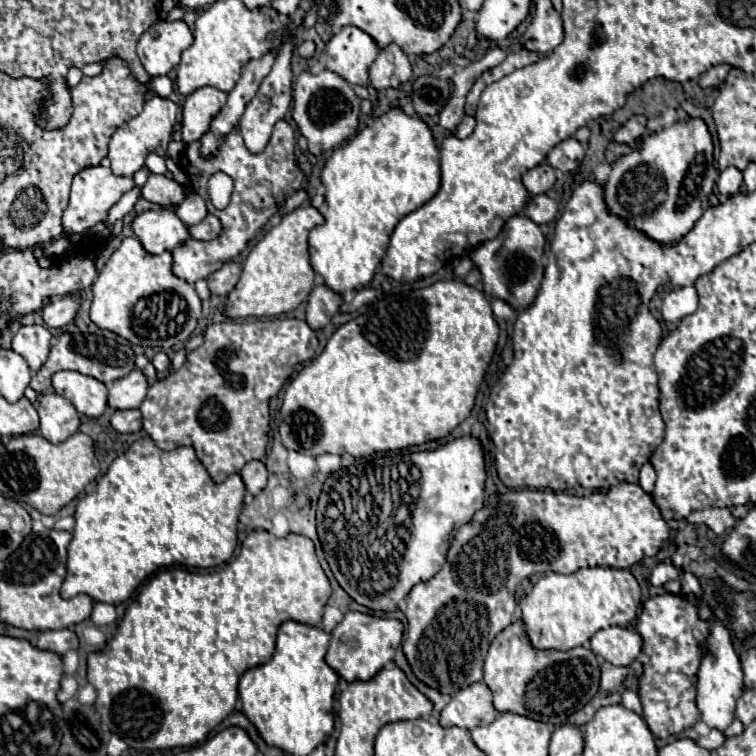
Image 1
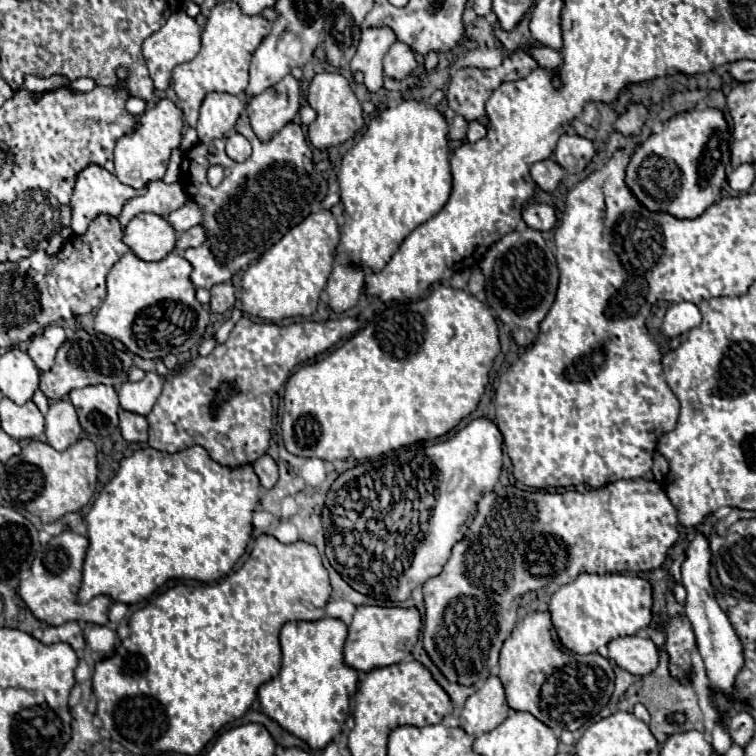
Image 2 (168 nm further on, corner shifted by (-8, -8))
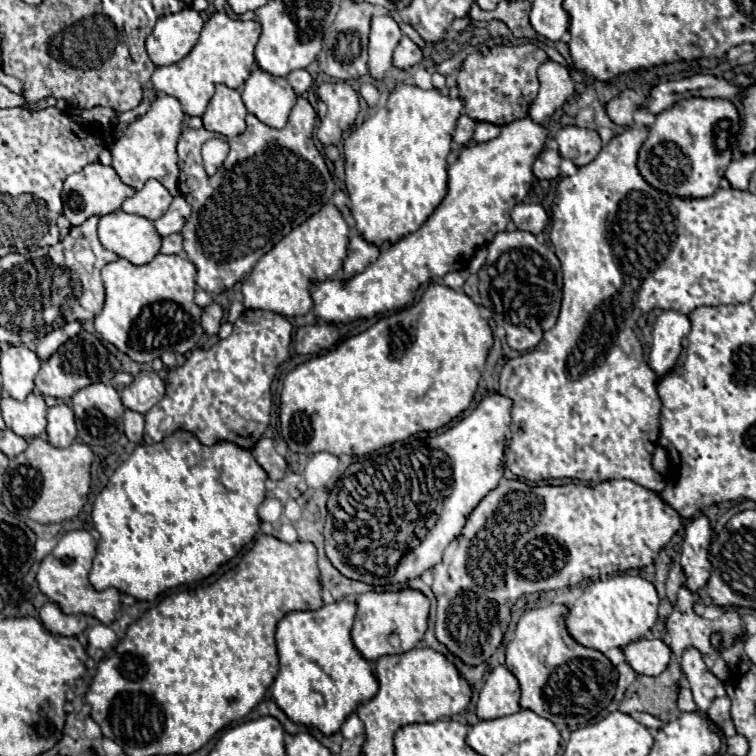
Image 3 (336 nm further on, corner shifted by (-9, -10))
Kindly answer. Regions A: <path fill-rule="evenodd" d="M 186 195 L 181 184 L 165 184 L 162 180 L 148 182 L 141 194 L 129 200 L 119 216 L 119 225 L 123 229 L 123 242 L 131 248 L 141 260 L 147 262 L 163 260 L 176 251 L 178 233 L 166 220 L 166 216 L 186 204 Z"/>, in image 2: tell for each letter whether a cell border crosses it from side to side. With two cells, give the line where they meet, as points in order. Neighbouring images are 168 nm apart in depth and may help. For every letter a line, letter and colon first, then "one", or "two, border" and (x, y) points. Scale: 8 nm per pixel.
A: two, border (165, 217), (151, 212), (137, 213), (123, 230)

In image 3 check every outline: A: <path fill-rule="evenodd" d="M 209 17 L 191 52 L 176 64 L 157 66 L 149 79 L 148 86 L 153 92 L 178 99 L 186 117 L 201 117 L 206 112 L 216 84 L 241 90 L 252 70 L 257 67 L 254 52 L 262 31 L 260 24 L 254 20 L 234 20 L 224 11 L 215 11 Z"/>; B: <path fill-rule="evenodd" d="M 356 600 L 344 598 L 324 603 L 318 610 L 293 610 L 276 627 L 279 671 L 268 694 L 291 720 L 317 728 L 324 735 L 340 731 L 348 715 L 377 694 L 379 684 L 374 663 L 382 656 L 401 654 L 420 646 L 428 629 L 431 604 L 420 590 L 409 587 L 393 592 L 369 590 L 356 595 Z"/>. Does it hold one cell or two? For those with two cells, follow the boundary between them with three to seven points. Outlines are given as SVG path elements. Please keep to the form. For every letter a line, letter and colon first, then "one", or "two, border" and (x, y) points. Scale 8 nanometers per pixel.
A: one
B: two, border (357, 601), (350, 636), (356, 649), (373, 663)

